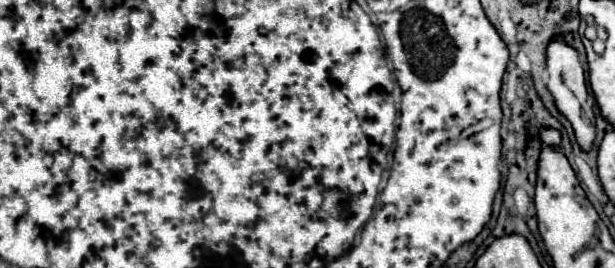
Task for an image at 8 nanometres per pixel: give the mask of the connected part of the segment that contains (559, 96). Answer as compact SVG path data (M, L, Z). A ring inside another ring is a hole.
M555 39L547 49L547 71L549 71L547 89L551 91L559 113L565 115L567 121L571 123L571 127L575 131L575 141L581 147L581 151L591 151L593 141L595 141L595 133L593 133L595 115L587 105L589 93L587 93L587 85L585 85L585 71L583 71L583 65L579 61L577 51L571 49L569 45L565 45L563 39Z

